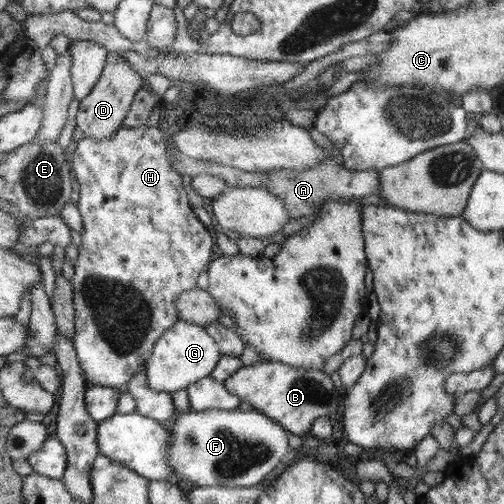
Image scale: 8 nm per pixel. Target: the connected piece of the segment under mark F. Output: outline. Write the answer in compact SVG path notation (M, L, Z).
M239 409L223 410L205 410L200 412L190 412L182 414L182 417L176 419L172 424L173 433L170 440L170 467L174 467L176 478L186 478L196 487L249 487L257 485L268 476L283 458L290 458L293 449L288 443L289 433L274 420L270 419L256 410L240 411Z

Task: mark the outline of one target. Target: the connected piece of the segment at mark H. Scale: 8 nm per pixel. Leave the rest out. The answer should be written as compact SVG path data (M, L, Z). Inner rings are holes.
M142 124L142 126L136 128L120 127L120 130L114 132L114 136L110 137L110 140L92 140L92 138L84 137L73 143L69 161L74 176L80 183L77 207L82 215L82 232L80 232L82 246L78 248L78 259L74 262L75 272L72 280L70 280L74 287L73 302L76 310L75 335L72 344L80 369L83 370L83 376L86 376L90 386L124 389L136 372L145 370L146 362L152 357L154 346L160 336L176 322L179 322L179 311L175 303L181 295L197 288L196 279L200 272L207 270L208 263L211 262L210 257L212 256L215 240L209 228L194 214L186 190L182 185L182 176L172 168L172 164L168 160L164 134L158 126L150 127Z

